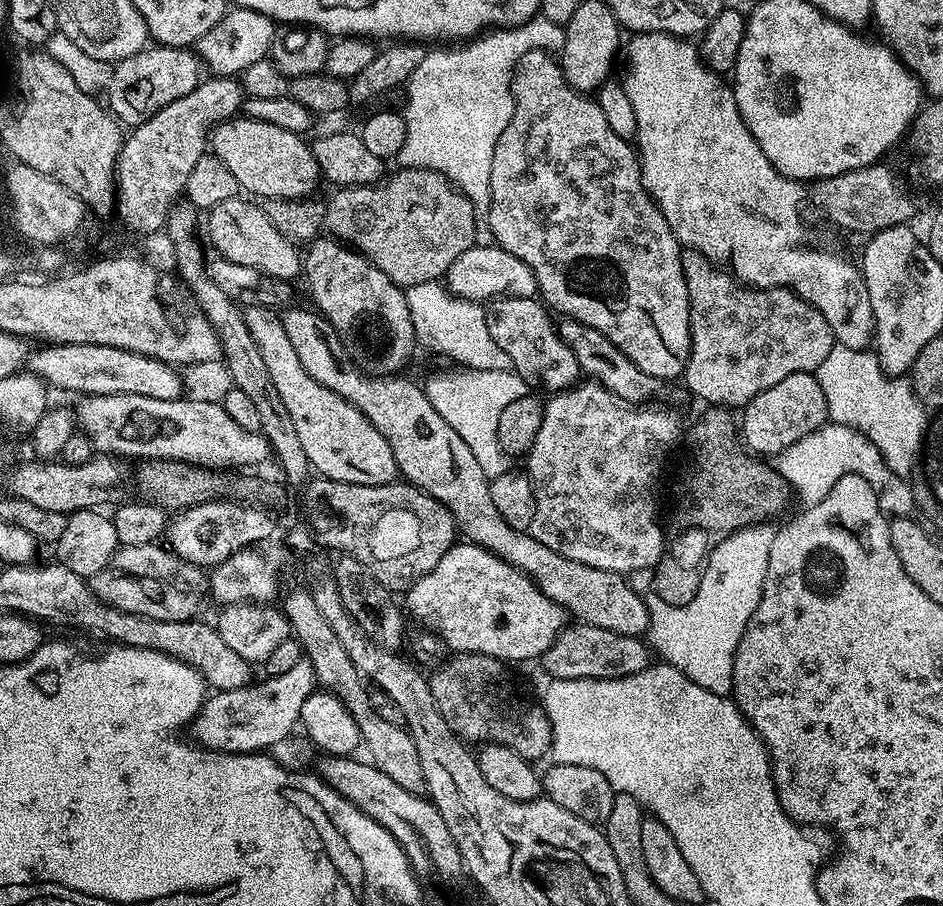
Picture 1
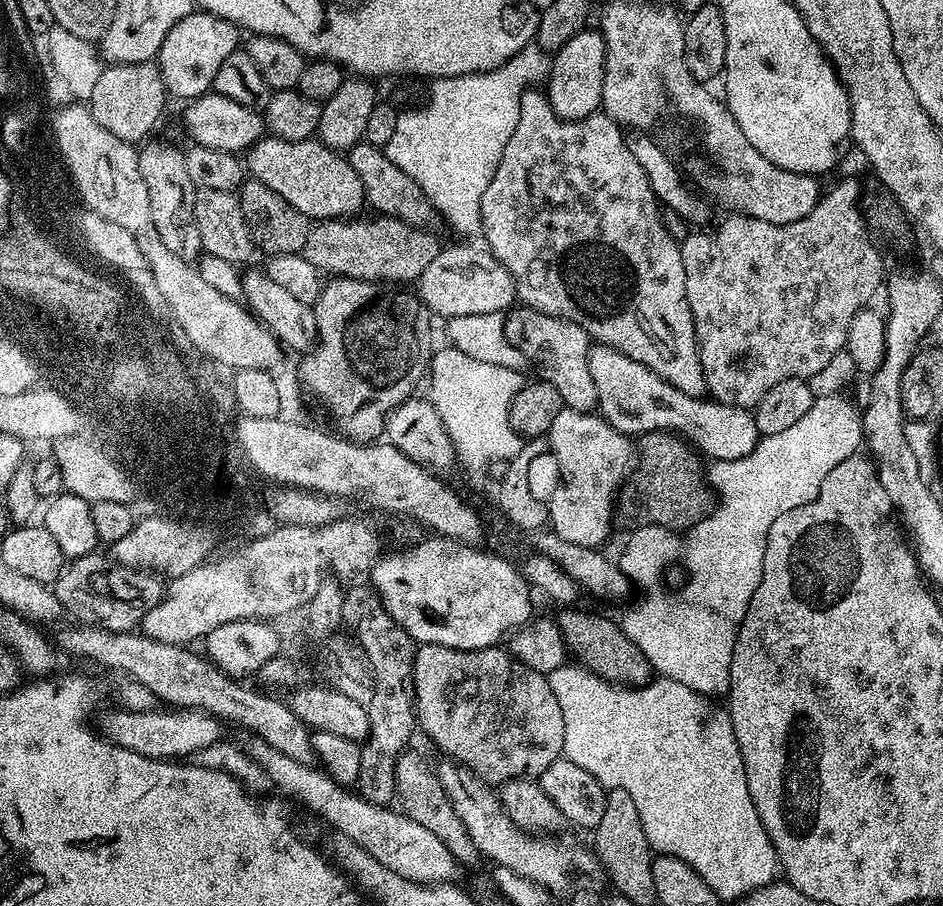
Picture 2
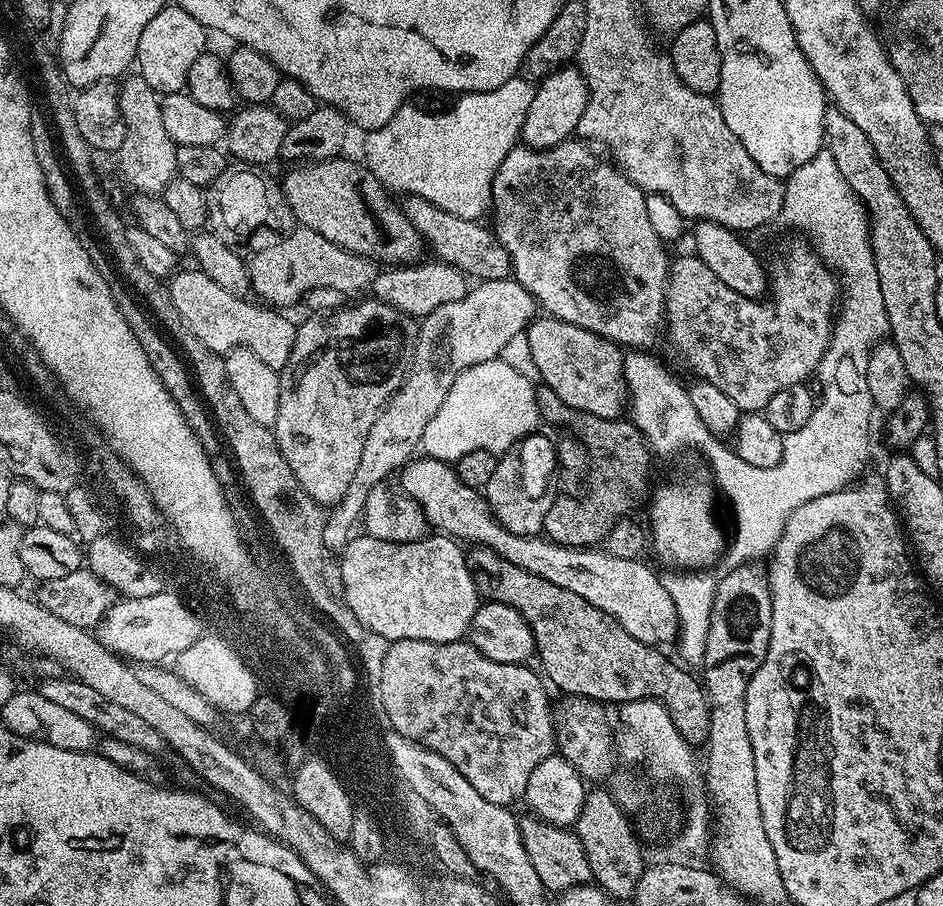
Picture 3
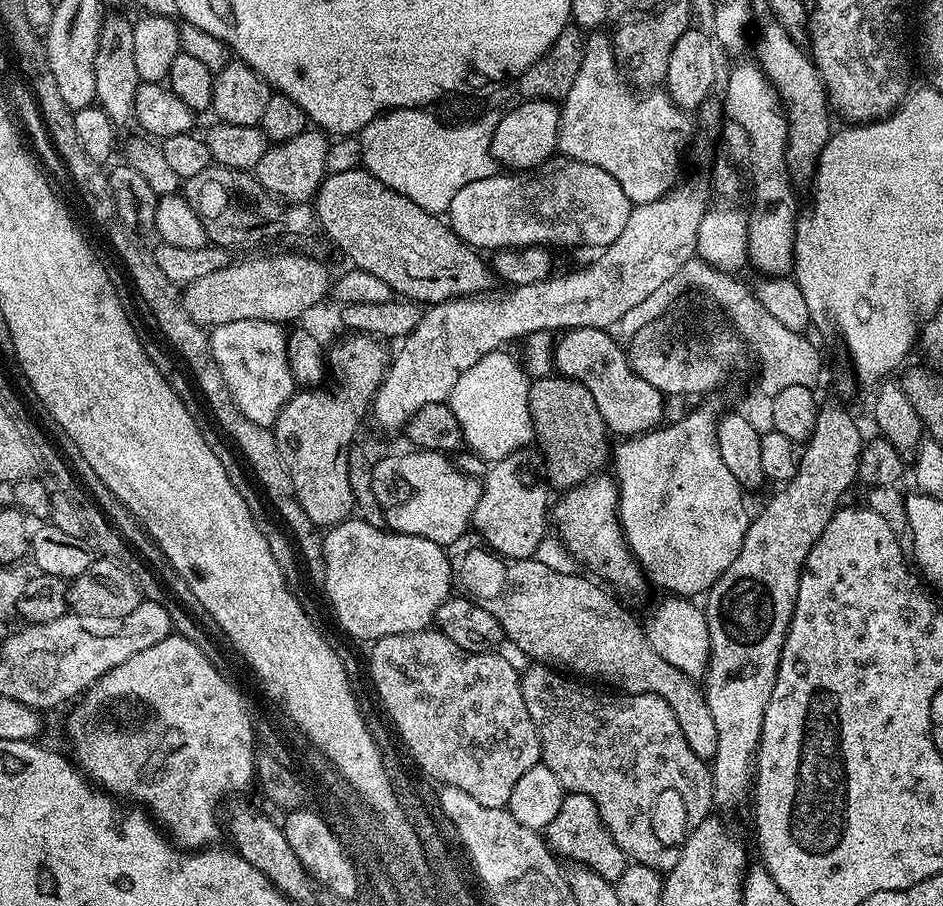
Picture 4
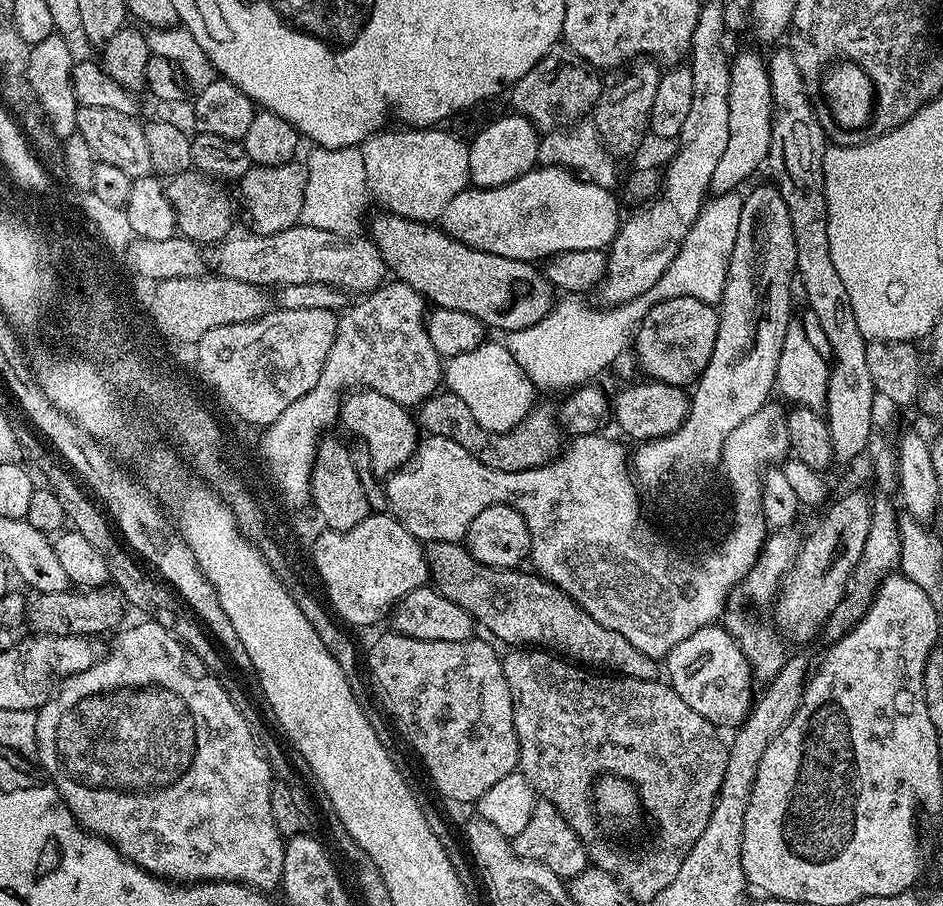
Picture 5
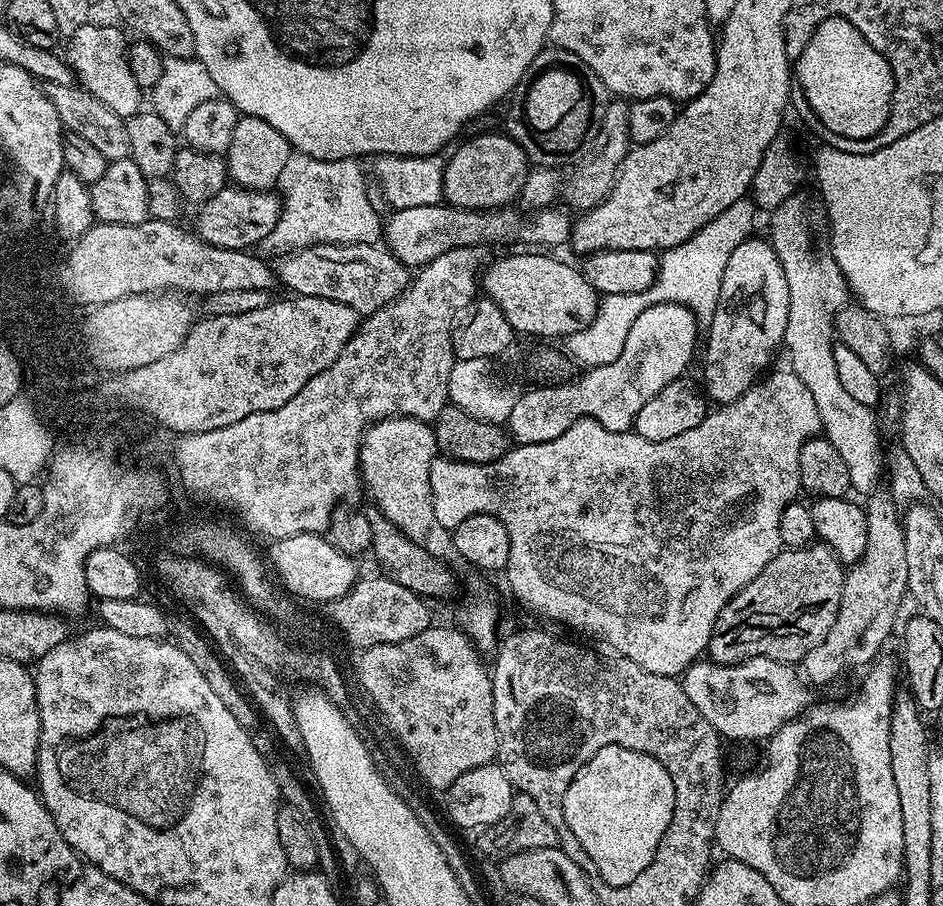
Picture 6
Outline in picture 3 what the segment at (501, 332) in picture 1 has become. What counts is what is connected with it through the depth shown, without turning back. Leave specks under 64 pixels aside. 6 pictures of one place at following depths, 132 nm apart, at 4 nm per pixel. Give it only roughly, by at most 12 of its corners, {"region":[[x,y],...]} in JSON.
{"region":[[547,314],[526,331],[543,387],[625,411],[621,345]]}

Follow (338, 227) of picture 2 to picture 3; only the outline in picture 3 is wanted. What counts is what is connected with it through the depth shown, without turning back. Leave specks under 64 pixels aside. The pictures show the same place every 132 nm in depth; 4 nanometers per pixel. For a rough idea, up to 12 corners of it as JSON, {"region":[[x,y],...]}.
{"region":[[309,228],[251,253],[251,291],[288,310],[310,290],[371,289],[375,260]]}

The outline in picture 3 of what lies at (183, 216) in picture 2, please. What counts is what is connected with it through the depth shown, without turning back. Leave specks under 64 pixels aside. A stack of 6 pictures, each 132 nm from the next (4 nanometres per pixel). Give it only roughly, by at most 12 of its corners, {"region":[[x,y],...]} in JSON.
{"region":[[138,74],[119,85],[120,172],[137,193],[163,193],[178,145],[161,97]]}

